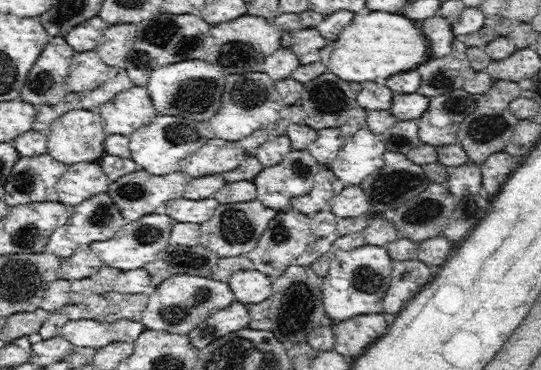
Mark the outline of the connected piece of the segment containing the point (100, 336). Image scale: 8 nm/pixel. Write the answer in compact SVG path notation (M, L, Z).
M93 319L69 320L61 334L74 347L92 347L96 350L113 341L110 325Z

